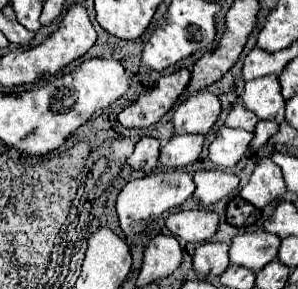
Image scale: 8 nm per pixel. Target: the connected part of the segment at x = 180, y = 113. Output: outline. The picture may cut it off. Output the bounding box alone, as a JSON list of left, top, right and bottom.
[174,92,220,134]

